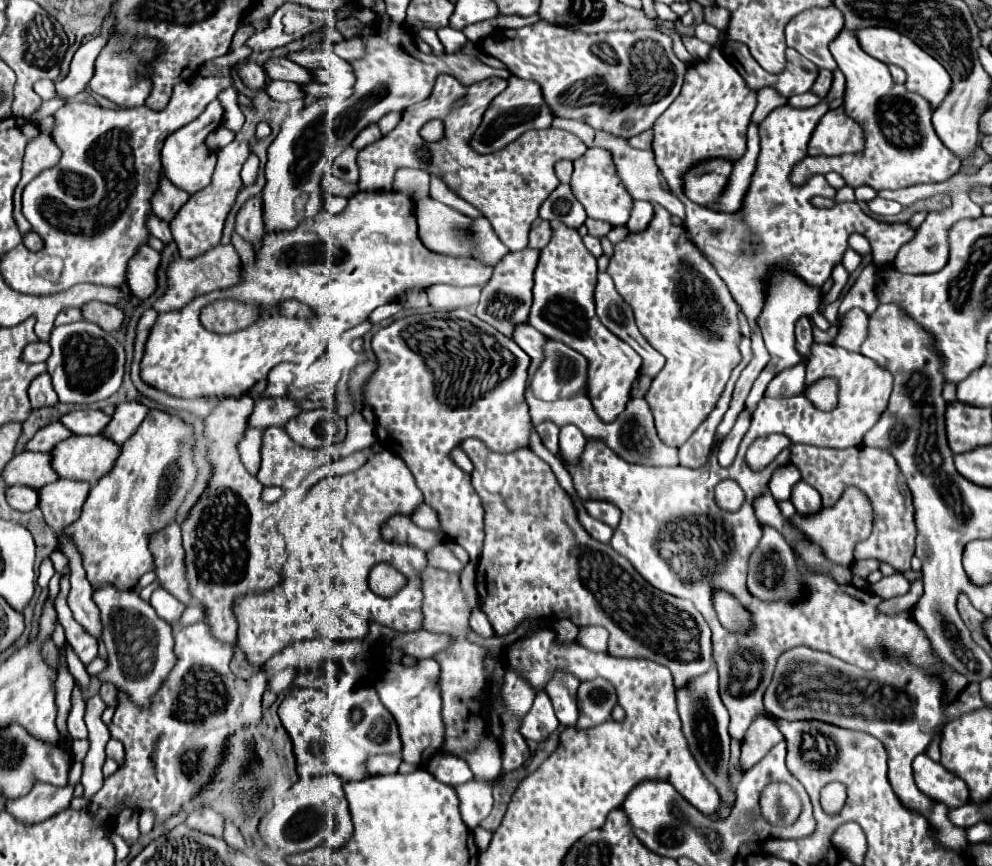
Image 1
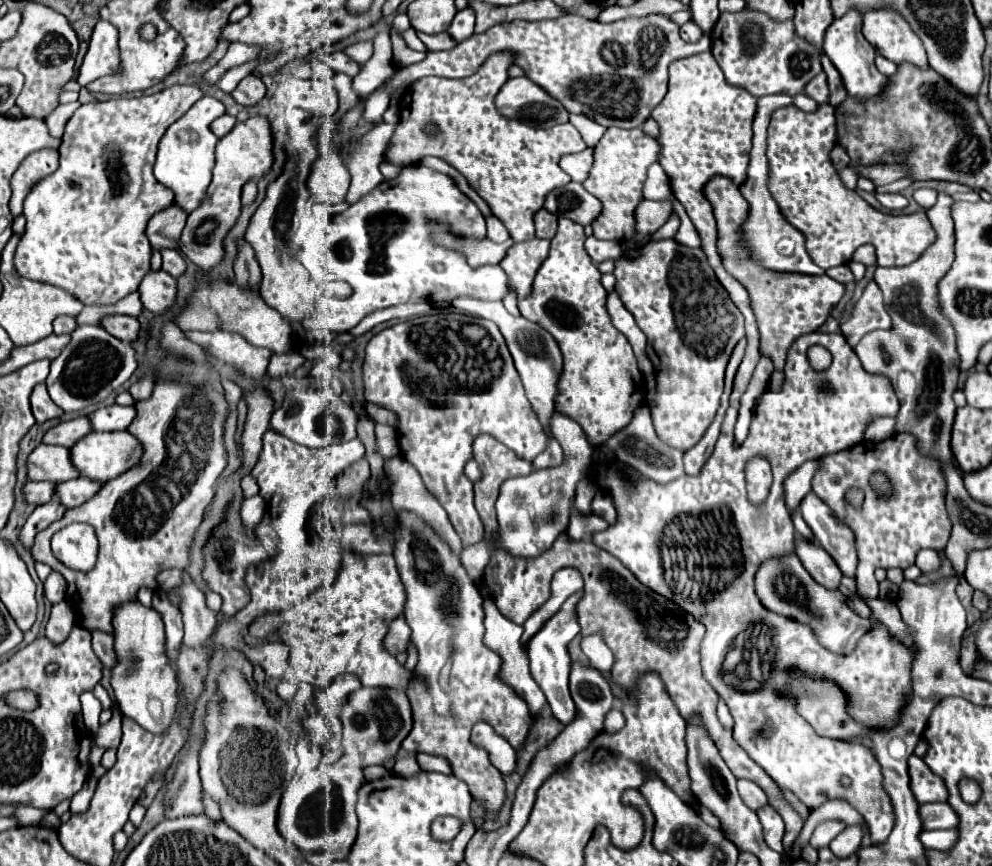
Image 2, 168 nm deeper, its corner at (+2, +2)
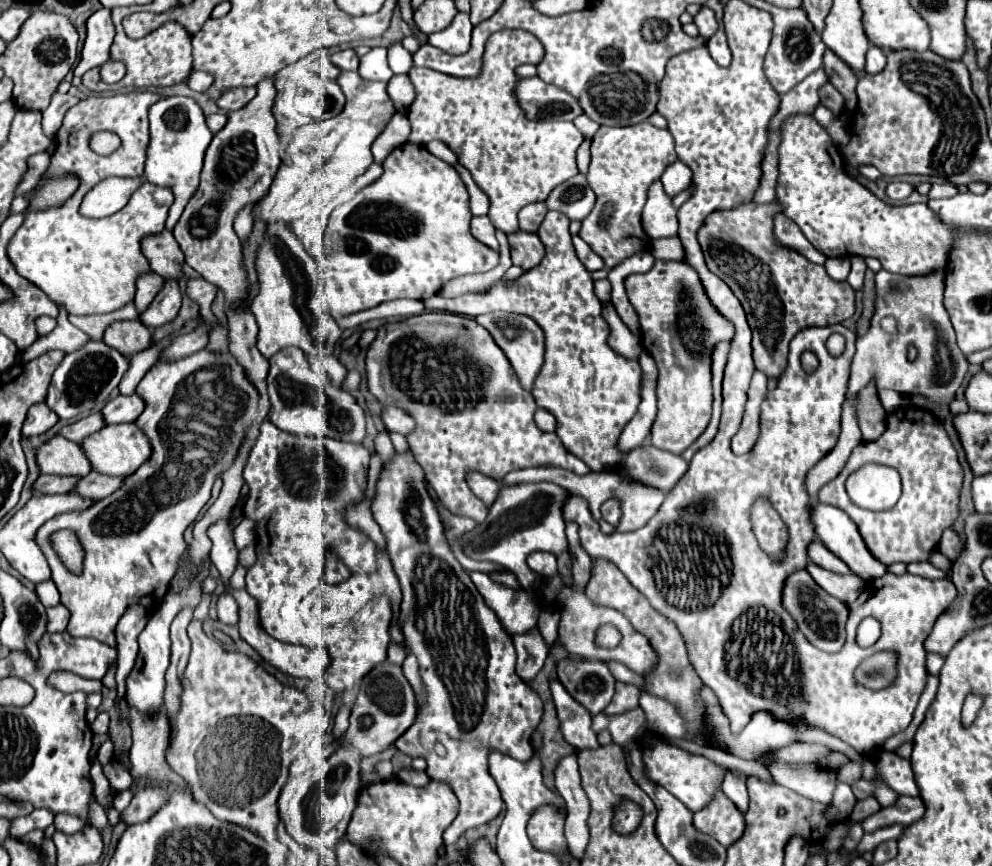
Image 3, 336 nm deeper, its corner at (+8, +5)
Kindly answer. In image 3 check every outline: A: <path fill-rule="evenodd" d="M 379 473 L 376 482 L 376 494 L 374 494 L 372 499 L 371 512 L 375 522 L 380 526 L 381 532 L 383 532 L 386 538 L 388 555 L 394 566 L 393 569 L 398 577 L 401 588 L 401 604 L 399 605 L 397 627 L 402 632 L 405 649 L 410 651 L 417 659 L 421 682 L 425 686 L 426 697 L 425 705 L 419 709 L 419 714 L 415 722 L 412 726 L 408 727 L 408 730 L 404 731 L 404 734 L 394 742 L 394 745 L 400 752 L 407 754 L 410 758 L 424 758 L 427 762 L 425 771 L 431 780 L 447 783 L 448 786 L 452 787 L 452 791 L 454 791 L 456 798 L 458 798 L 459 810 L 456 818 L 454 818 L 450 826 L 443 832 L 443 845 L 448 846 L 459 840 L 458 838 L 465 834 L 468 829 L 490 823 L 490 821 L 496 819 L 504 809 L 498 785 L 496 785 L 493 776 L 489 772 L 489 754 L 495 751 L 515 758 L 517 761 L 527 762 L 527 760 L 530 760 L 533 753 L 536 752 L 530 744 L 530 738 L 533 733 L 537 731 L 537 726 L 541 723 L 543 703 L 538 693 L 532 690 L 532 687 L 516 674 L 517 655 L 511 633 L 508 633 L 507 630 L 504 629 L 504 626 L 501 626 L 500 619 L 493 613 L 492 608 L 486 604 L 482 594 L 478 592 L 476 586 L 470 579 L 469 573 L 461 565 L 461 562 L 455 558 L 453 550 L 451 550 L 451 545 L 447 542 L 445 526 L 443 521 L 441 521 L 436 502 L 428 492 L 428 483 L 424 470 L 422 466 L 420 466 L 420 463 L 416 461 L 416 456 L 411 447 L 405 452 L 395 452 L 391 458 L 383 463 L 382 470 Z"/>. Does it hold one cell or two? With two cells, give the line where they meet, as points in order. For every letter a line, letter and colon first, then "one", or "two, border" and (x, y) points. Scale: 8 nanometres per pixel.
A: one

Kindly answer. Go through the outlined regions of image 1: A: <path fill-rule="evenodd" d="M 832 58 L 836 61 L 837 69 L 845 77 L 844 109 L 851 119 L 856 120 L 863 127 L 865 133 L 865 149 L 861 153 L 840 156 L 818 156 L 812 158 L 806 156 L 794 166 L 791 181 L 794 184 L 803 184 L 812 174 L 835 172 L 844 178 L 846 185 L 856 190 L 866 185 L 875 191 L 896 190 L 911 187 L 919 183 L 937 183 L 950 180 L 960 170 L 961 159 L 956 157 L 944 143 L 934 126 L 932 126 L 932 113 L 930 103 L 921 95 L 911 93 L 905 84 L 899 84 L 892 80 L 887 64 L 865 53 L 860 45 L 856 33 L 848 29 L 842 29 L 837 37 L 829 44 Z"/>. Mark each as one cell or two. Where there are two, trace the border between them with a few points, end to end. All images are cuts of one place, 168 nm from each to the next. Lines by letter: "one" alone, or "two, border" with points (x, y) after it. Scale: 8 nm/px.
A: one

